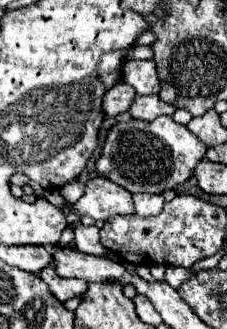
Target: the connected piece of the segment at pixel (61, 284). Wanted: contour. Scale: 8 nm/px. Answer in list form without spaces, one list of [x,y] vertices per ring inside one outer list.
[[[51,265],[45,267],[45,269],[39,273],[39,277],[47,283],[47,287],[51,289],[51,293],[53,293],[59,301],[67,301],[67,299],[71,299],[71,297],[77,297],[77,295],[81,295],[81,293],[87,289],[87,283],[83,283],[83,281],[79,281],[79,279],[63,279],[63,277],[59,277],[59,275],[51,269]]]

